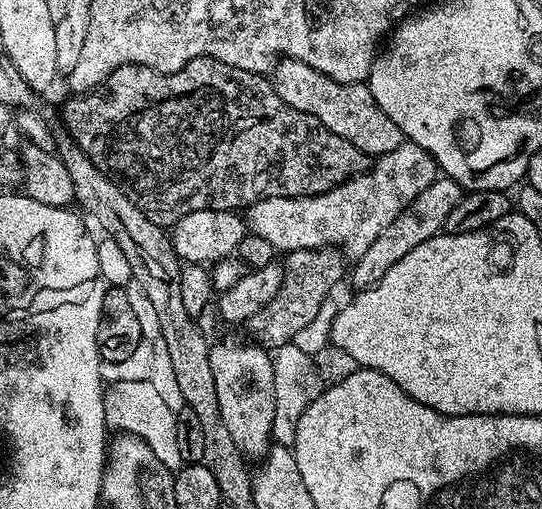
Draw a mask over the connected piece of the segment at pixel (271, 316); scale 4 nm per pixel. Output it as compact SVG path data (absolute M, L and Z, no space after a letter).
M336 248L287 252L284 260L286 262L281 265L282 285L279 292L244 324L244 328L250 331L249 339L267 350L275 350L293 342L296 334L300 334L300 330L304 330L304 326L308 326L308 322L316 318L320 306L324 305L324 298L328 298L328 290L344 278L344 257Z

